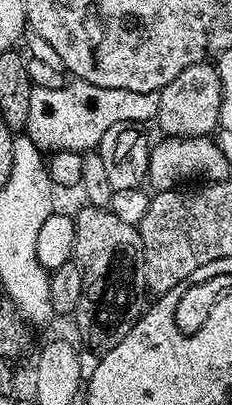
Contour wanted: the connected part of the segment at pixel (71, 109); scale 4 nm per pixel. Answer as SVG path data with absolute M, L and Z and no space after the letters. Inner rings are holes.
M74 79L66 85L65 90L34 89L34 96L29 100L25 134L41 150L73 150L84 153L98 149L105 130L114 123L131 121L147 124L147 121L154 121L158 117L159 110L158 93L94 86L84 80Z

